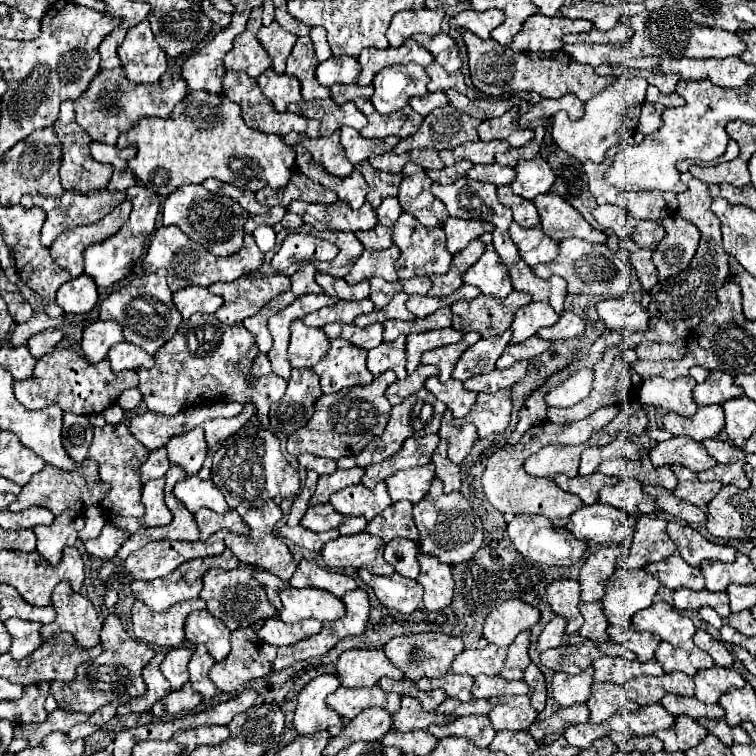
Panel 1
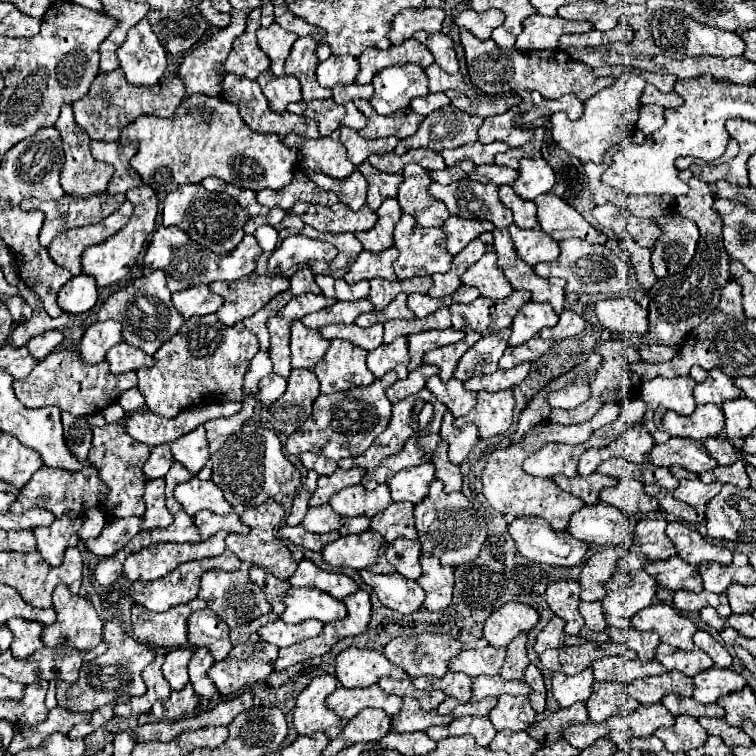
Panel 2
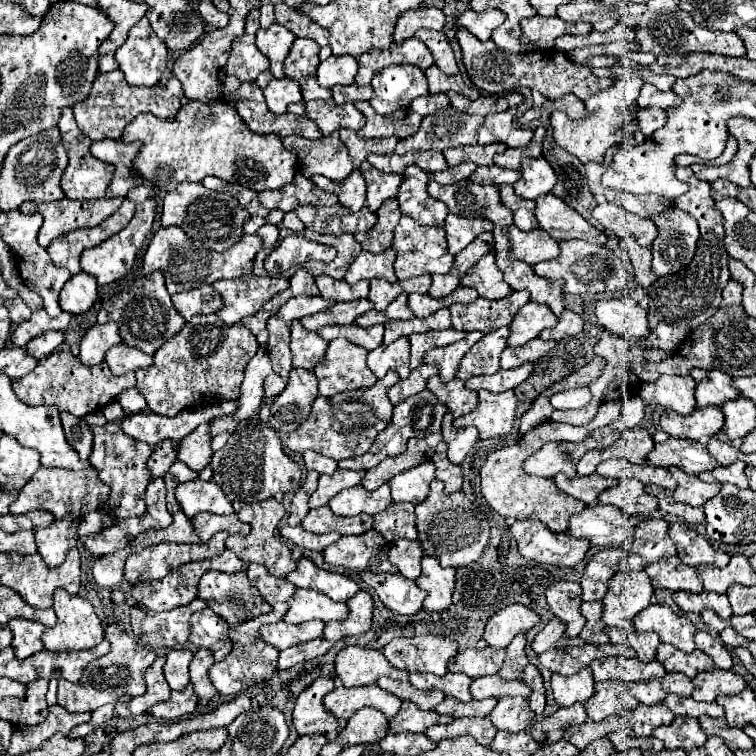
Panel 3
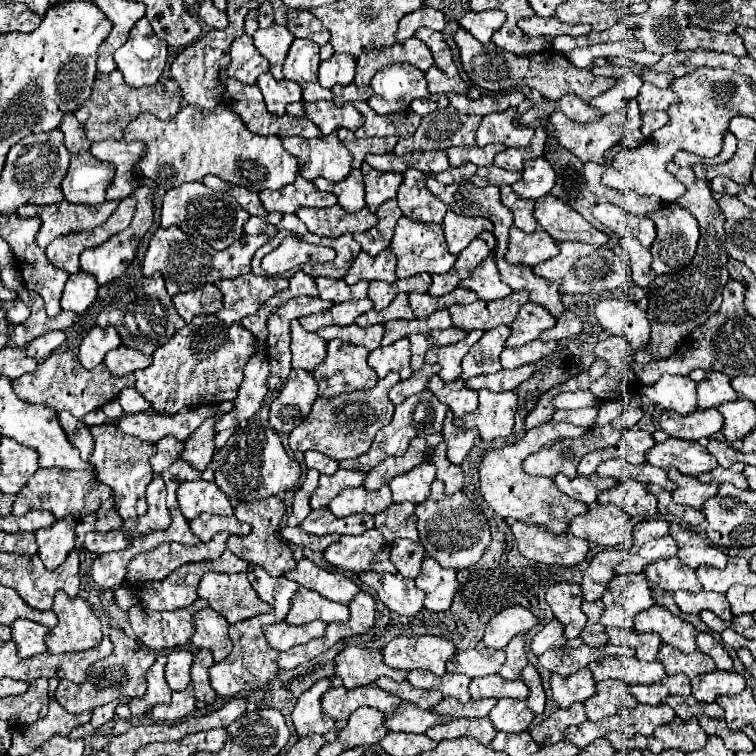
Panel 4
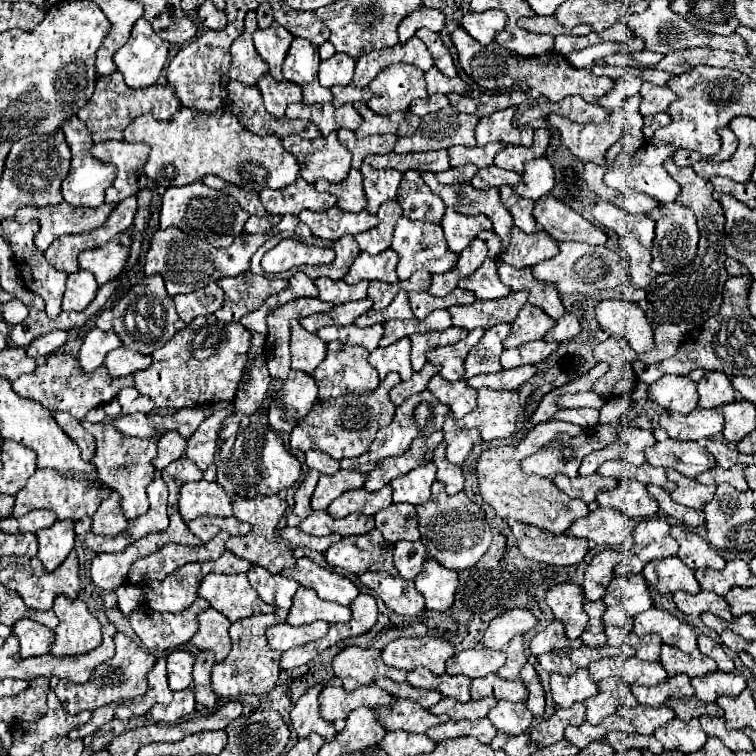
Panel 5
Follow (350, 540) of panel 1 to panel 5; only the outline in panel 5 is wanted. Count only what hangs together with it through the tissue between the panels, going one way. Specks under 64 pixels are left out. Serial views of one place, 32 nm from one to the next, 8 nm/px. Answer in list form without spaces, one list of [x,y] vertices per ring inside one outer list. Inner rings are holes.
[[[380,530],[366,532],[362,536],[344,536],[340,542],[332,544],[324,558],[330,566],[352,572],[388,572],[392,576],[398,574],[392,562],[392,544],[384,540]]]

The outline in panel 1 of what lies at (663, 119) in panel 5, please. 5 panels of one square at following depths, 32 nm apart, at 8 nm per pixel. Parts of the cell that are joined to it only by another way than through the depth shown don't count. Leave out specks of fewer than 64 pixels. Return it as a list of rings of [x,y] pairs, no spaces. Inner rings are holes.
[[[646,102],[642,106],[642,114],[640,114],[638,122],[638,131],[645,136],[658,130],[658,126],[662,124],[662,104],[654,104],[654,102]]]

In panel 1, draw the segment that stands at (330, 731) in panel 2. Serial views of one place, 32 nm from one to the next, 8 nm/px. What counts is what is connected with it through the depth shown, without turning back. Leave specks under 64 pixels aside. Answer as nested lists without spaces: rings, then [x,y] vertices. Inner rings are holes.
[[[322,674],[302,688],[294,712],[294,728],[298,730],[298,734],[328,730],[332,736],[336,736],[342,730],[340,716],[326,704],[326,696],[336,692],[338,688],[340,680],[334,674]]]

